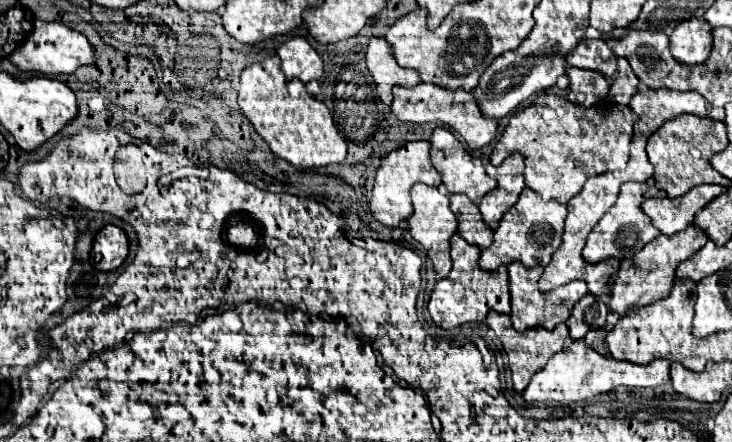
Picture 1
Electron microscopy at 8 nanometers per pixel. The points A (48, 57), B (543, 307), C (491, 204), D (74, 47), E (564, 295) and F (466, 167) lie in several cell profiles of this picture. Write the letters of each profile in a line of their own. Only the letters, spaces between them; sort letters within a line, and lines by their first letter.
A D
B E
C
F

